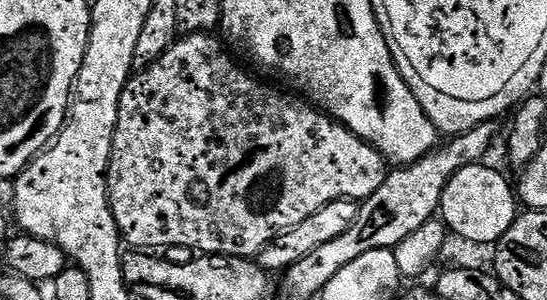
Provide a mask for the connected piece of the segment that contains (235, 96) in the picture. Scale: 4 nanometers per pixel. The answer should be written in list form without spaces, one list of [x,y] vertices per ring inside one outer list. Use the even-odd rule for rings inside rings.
[[[195,32],[191,34],[184,34],[172,43],[169,48],[161,54],[156,61],[150,64],[147,68],[141,68],[133,75],[132,79],[122,90],[122,98],[120,99],[120,109],[118,110],[118,126],[114,130],[114,138],[112,139],[112,157],[108,163],[108,201],[112,207],[114,214],[114,222],[118,226],[123,243],[132,250],[160,250],[156,248],[193,248],[193,253],[196,254],[219,254],[222,256],[243,256],[245,258],[252,258],[262,251],[271,240],[279,235],[281,232],[288,231],[292,227],[298,226],[300,222],[305,222],[306,218],[314,214],[316,211],[322,210],[328,203],[335,200],[350,200],[355,202],[368,202],[376,196],[378,186],[382,186],[384,177],[386,175],[386,161],[381,156],[378,150],[371,148],[366,141],[358,138],[348,128],[342,127],[337,120],[333,120],[331,116],[321,112],[319,108],[313,106],[307,99],[301,98],[299,95],[293,94],[291,91],[279,92],[276,88],[271,88],[268,84],[263,84],[260,80],[255,80],[248,72],[243,72],[238,65],[232,61],[232,56],[215,40],[215,35],[207,32]],[[310,158],[316,158],[316,170],[314,164],[310,164]]]

